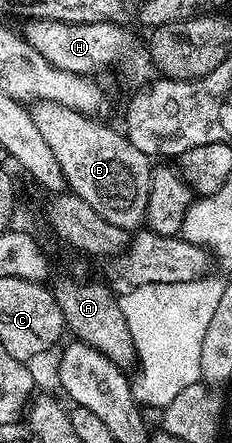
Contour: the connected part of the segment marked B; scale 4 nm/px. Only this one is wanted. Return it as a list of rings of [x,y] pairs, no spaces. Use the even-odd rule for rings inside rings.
[[[33,103],[30,107],[34,124],[38,125],[46,143],[50,145],[62,167],[62,173],[67,179],[67,186],[71,194],[82,197],[82,201],[94,209],[94,213],[106,217],[110,225],[118,225],[118,229],[132,233],[145,222],[150,201],[150,185],[152,184],[152,168],[150,156],[142,153],[142,149],[134,149],[130,145],[127,134],[115,131],[107,127],[97,118],[81,114],[80,111],[66,109],[64,105],[57,103]]]

